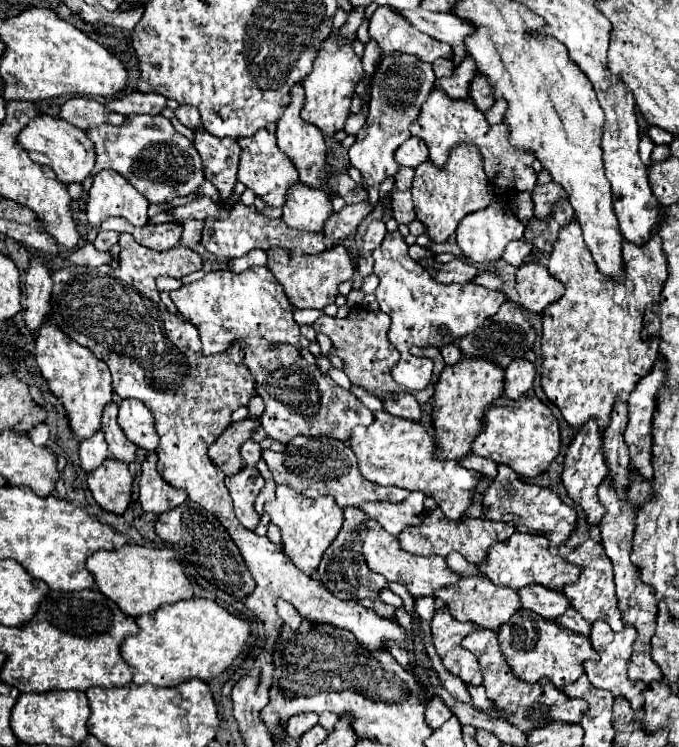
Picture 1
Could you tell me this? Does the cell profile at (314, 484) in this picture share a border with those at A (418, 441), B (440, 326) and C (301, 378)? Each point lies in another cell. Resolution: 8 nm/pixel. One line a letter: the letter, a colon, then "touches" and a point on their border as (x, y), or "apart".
A: touches (368, 479)
B: apart
C: touches (316, 436)

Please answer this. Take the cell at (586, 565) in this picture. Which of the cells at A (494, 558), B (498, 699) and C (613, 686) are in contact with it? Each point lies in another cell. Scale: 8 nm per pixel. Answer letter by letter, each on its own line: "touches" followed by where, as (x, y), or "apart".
A: touches (577, 575)
B: apart
C: touches (609, 625)

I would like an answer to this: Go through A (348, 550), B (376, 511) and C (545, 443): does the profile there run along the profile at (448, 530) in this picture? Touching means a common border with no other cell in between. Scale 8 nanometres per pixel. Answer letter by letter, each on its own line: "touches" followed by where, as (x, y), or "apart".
A: apart
B: touches (411, 525)
C: apart

